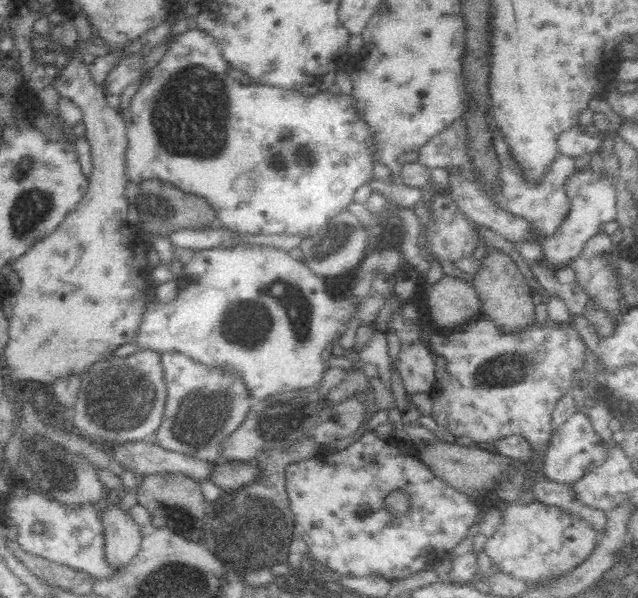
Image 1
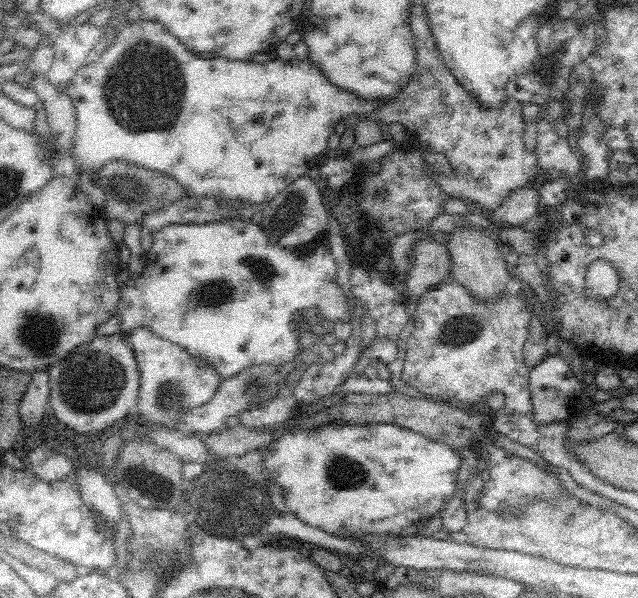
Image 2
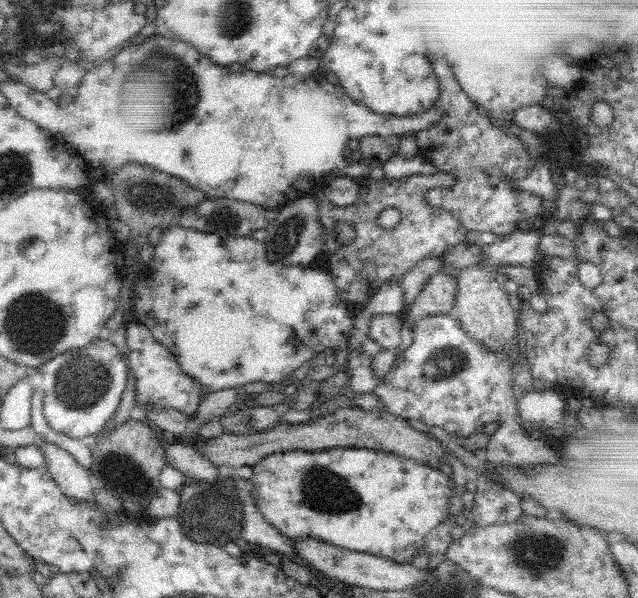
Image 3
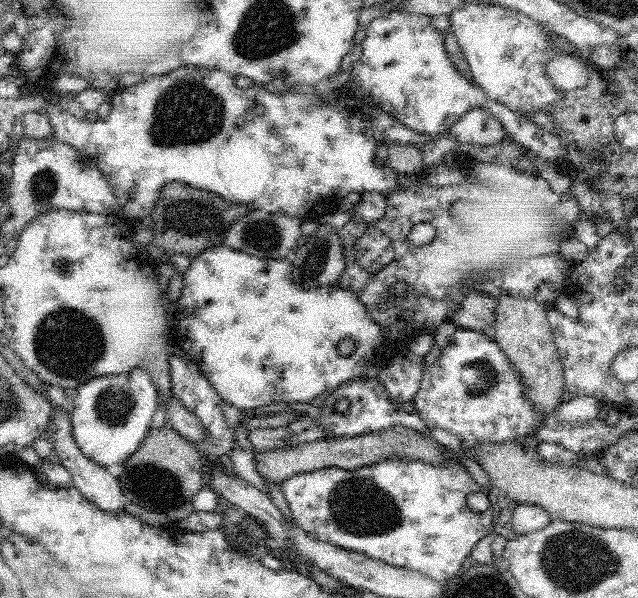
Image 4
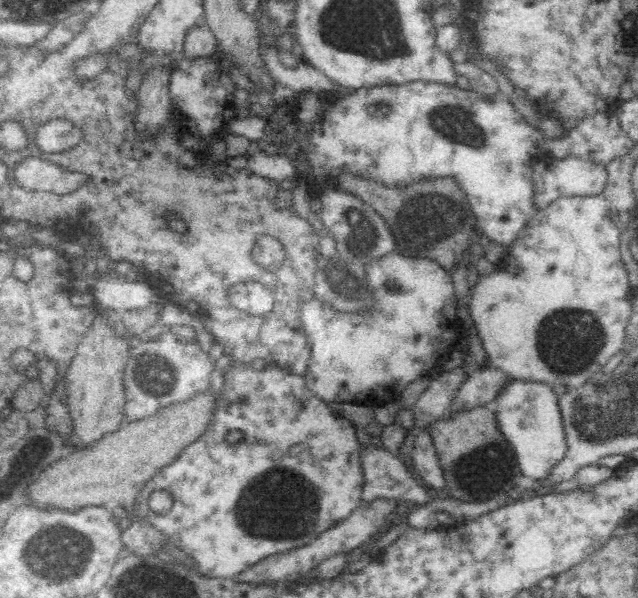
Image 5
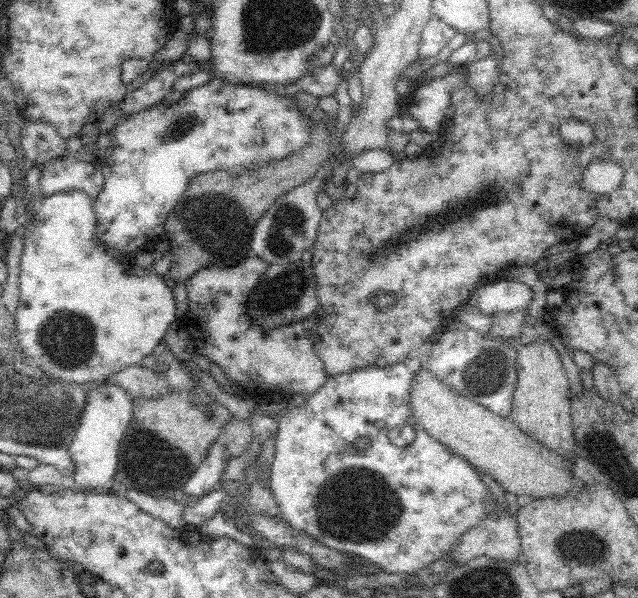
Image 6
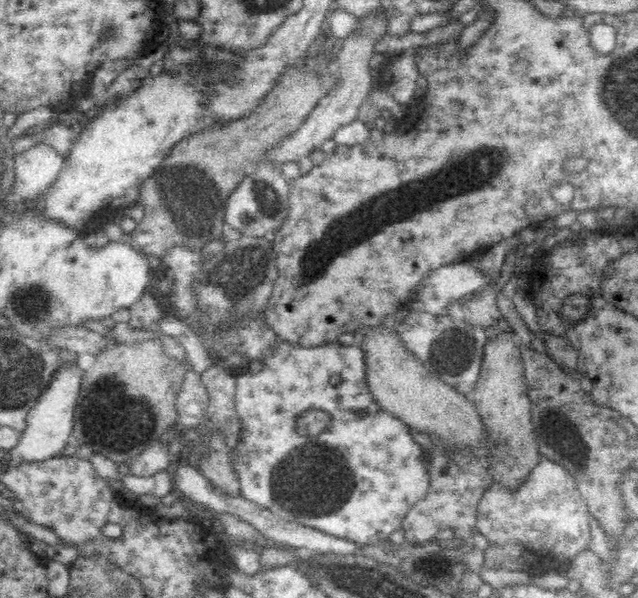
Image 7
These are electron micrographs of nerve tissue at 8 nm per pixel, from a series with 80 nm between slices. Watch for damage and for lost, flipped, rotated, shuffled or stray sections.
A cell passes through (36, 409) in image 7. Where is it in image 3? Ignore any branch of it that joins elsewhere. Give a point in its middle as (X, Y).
(84, 389)

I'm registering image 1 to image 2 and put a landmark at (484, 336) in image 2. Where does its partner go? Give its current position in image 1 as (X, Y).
(512, 382)

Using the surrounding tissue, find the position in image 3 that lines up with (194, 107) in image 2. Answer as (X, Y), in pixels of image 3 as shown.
(209, 116)

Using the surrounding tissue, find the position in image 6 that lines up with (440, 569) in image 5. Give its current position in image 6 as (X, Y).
(197, 569)

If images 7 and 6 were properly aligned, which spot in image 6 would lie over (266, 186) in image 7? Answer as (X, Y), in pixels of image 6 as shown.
(297, 213)

